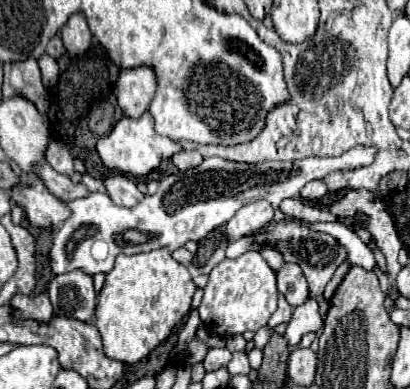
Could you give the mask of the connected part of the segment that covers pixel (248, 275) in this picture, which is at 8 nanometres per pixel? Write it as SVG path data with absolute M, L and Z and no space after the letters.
M247 250L235 260L225 258L211 270L203 302L199 306L199 316L205 328L217 336L229 338L233 334L243 334L245 330L257 332L277 310L277 298L279 292L273 268L265 262L265 258L261 258L259 250Z

